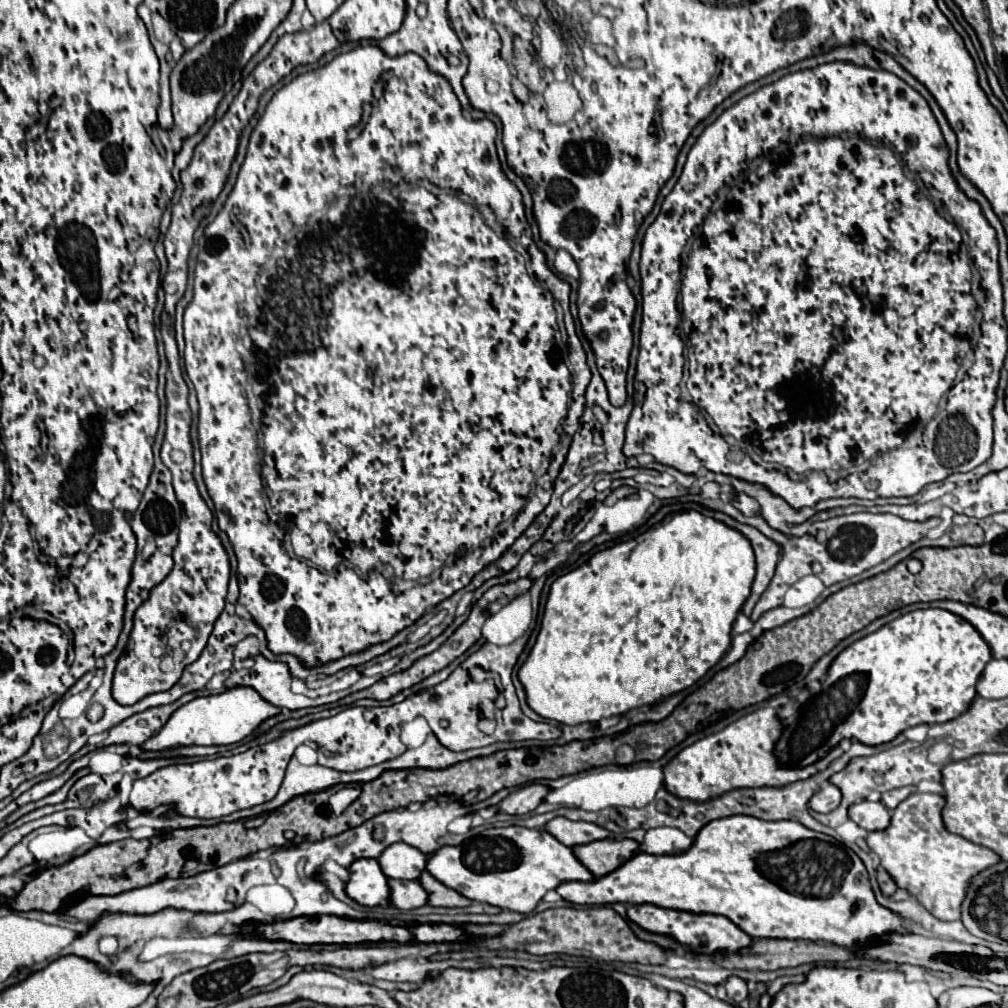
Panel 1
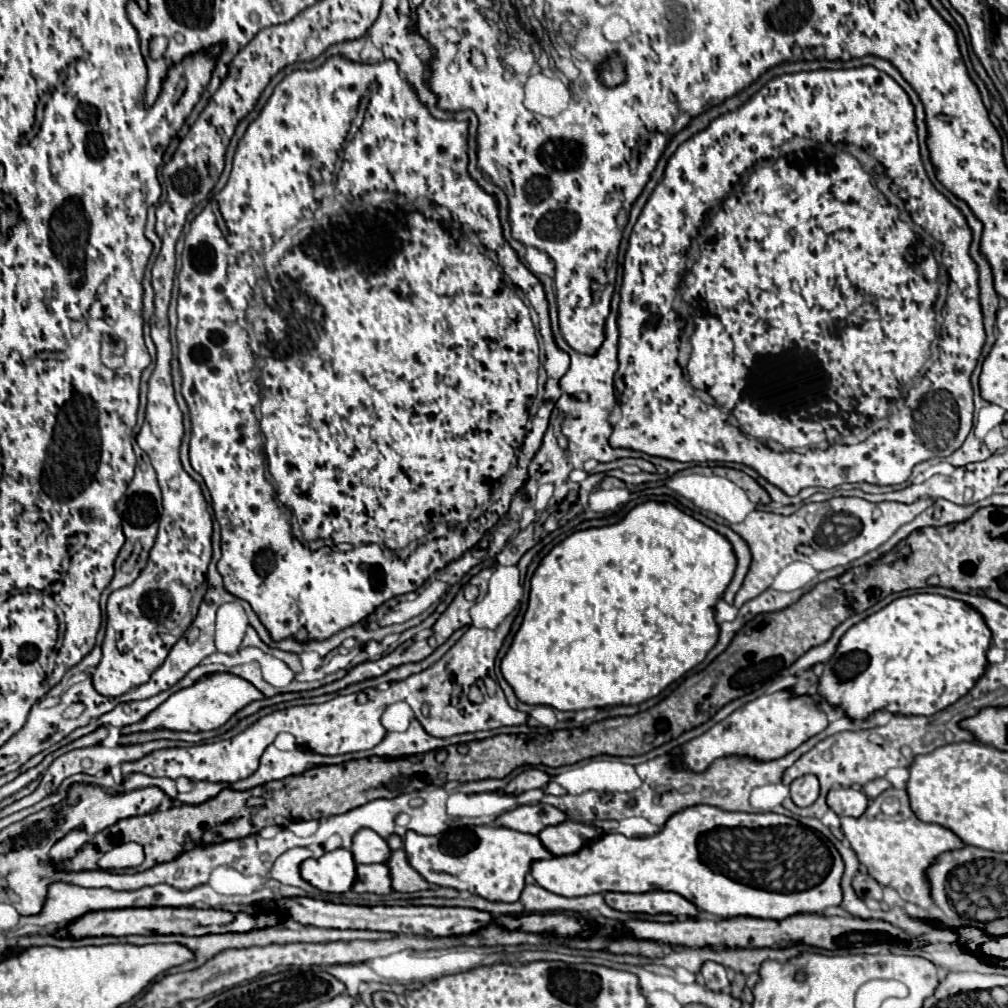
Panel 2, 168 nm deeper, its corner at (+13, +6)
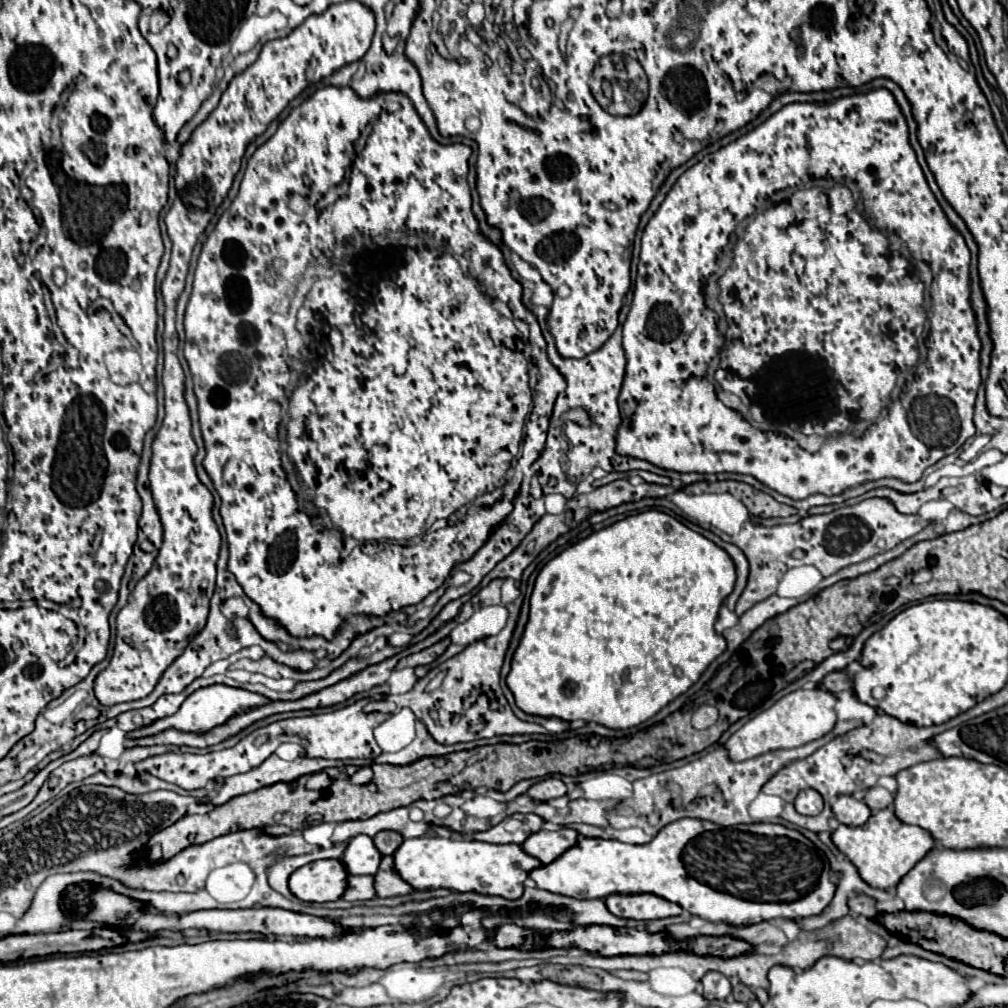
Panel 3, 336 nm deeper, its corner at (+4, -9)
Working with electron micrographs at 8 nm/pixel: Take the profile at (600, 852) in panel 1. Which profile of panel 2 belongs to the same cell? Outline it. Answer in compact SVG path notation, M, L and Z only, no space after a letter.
M565 820L565 824L557 824L553 828L545 828L539 838L543 846L553 856L569 856L577 854L581 848L589 846L591 842L599 840L603 834L597 832L593 826L579 824L573 820Z

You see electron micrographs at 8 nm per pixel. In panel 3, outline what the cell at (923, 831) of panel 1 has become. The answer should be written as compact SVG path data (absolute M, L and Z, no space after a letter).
M892 809L874 811L870 819L860 827L840 825L836 831L832 831L832 841L840 853L844 853L846 859L856 867L858 875L870 887L878 889L896 887L898 879L902 879L902 875L906 875L906 871L910 871L936 845L926 829L902 823Z

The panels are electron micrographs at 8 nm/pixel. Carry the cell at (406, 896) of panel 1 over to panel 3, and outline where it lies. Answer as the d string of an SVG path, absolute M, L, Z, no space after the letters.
M348 875L346 879L346 891L342 899L346 901L368 901L374 899L374 877L370 875Z

